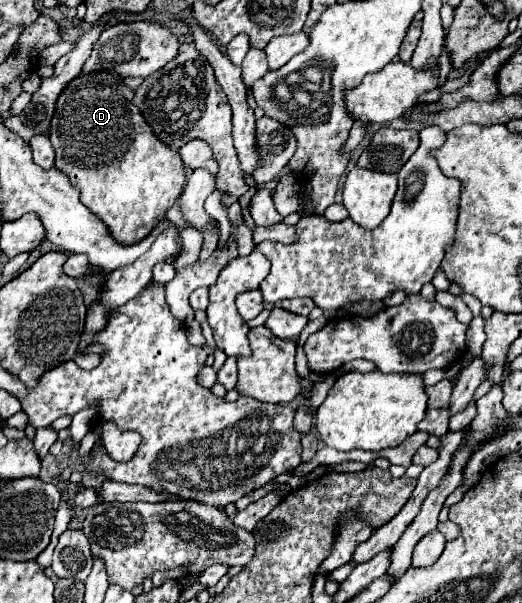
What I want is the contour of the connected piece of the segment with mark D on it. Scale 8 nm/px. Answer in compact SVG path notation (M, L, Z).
M90 74L78 76L68 84L56 102L56 114L50 126L50 142L56 150L56 168L70 178L70 184L80 190L82 202L94 212L106 226L118 244L132 246L144 240L160 220L166 218L168 208L174 206L182 192L186 172L176 150L164 148L164 144L152 134L138 108L132 104L134 90L122 84L116 74Z

